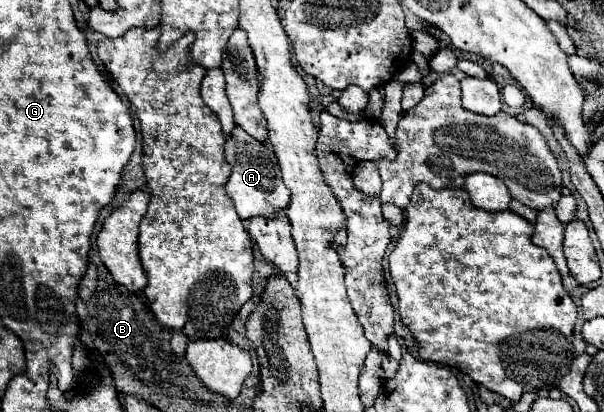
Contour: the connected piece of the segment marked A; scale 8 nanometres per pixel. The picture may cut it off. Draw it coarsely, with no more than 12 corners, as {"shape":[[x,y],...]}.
{"shape":[[239,125],[225,191],[241,219],[273,217],[289,191],[271,147]]}

